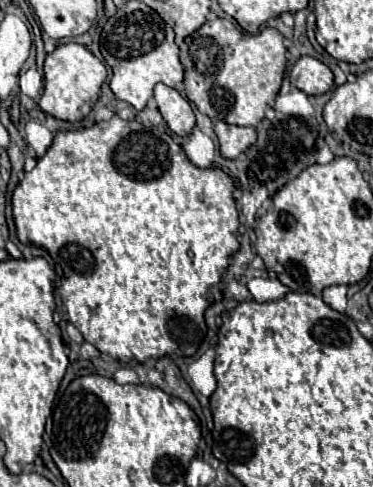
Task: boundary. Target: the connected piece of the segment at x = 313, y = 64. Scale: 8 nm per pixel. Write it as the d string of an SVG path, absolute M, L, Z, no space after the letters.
M302 56L290 70L290 82L306 94L324 94L334 86L334 76L326 64L312 56Z

